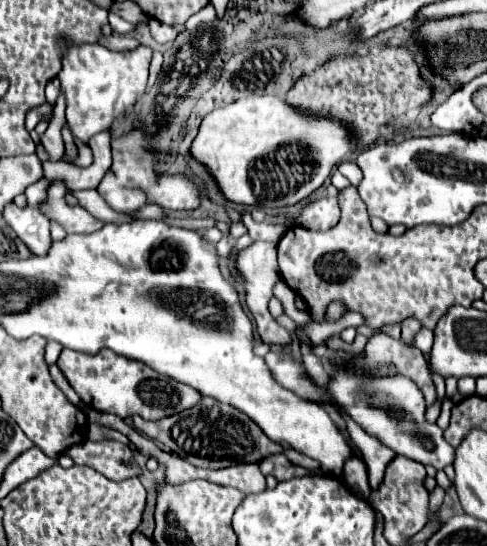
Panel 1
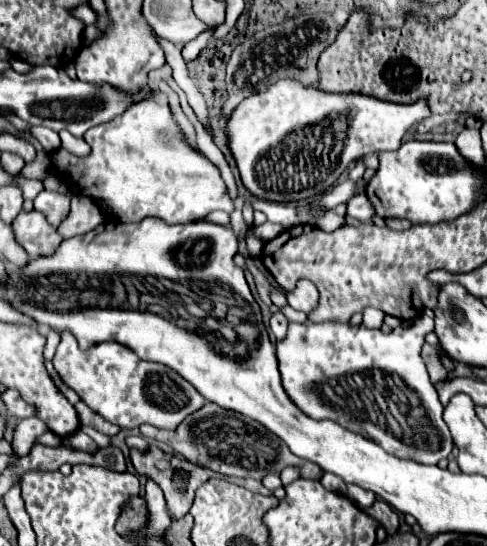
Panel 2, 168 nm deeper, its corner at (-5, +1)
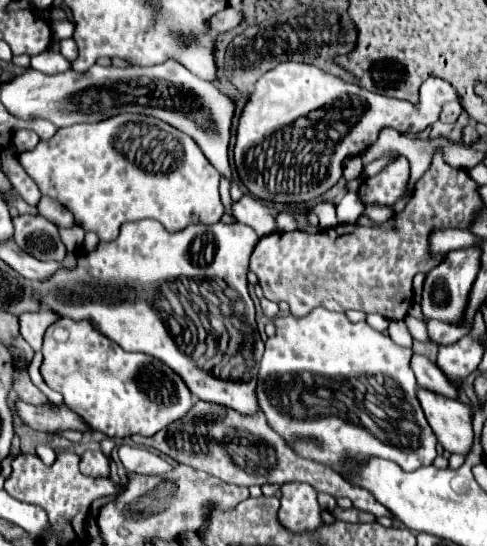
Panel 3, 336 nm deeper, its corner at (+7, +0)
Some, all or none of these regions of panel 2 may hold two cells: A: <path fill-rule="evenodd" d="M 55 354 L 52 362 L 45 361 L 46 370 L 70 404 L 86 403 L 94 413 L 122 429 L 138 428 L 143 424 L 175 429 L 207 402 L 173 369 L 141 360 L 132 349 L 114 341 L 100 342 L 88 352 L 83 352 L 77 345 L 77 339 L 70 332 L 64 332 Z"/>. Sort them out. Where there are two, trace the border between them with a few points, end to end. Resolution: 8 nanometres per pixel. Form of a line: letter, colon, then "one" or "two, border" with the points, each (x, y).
A: two, border (52, 362), (57, 374), (76, 393), (81, 401)

